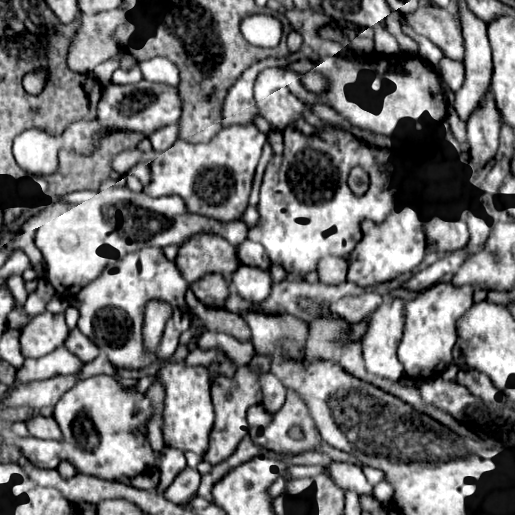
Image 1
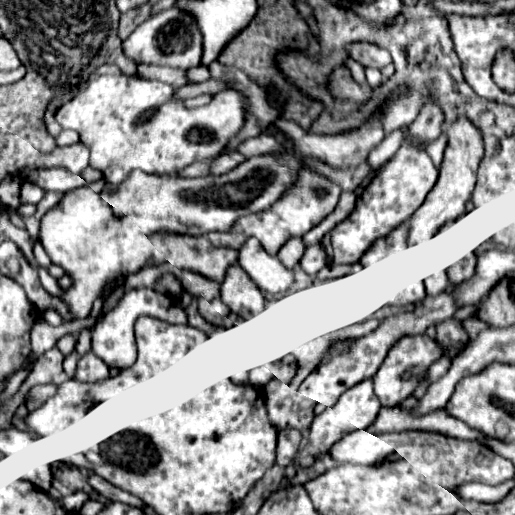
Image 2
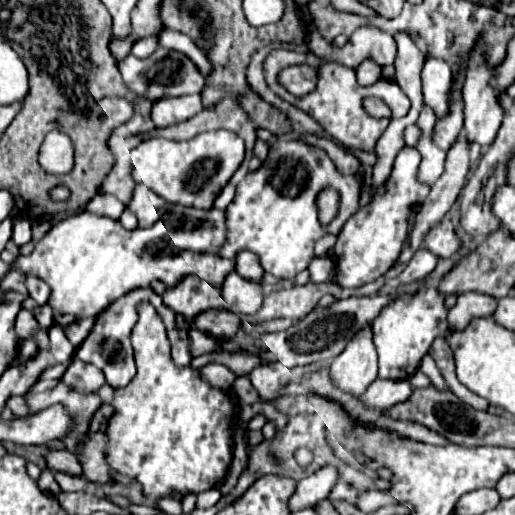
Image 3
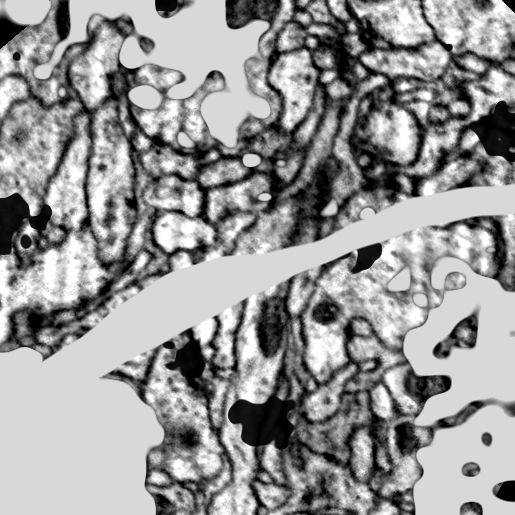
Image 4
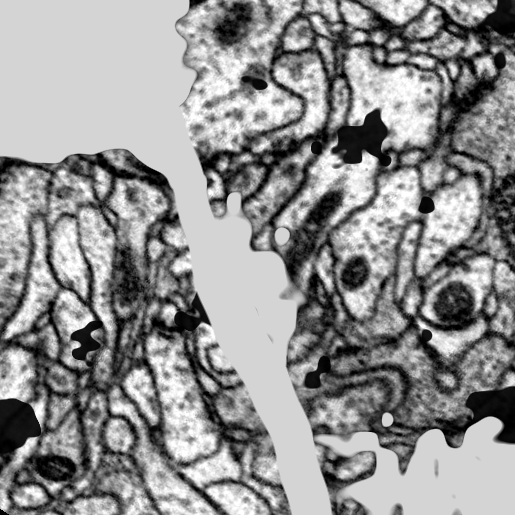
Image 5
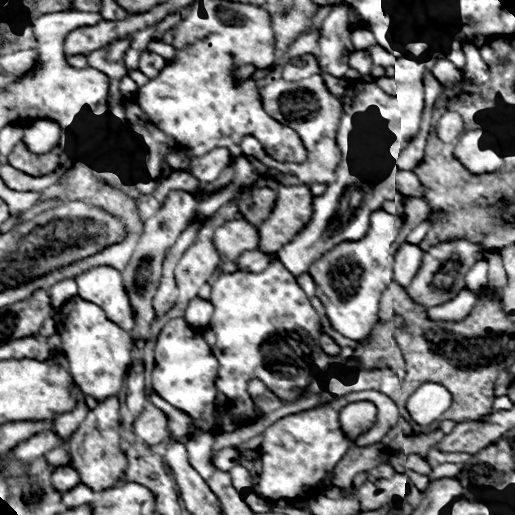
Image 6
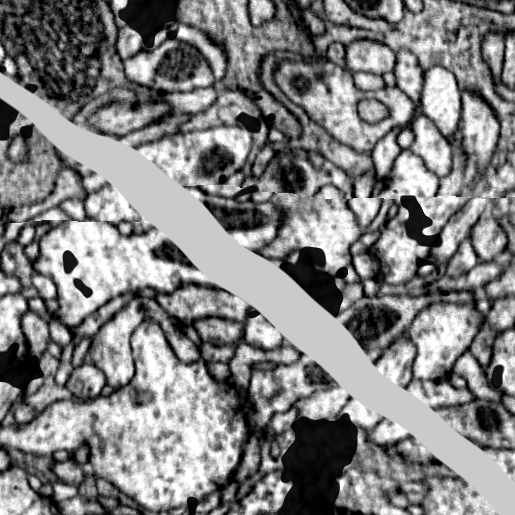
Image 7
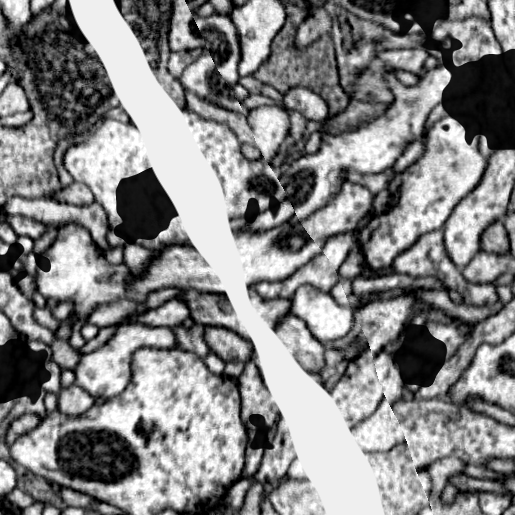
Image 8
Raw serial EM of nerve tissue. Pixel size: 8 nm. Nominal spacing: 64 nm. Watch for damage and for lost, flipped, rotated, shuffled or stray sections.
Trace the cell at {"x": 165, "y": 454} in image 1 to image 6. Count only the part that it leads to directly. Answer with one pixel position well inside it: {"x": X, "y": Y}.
{"x": 150, "y": 64}

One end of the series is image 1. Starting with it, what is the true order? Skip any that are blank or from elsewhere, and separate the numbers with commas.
1, 6, 3, 7, 5, 2, 8, 4

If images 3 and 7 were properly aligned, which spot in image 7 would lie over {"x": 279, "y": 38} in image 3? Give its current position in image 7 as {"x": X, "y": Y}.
{"x": 278, "y": 41}

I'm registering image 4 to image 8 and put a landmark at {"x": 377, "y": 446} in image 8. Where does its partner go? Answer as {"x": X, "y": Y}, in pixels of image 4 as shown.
{"x": 65, "y": 178}

